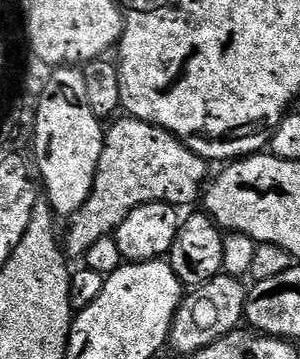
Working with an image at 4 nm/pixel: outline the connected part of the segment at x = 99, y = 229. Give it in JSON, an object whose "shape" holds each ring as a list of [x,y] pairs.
{"shape":[[[124,116],[124,121],[116,120],[115,126],[106,130],[103,138],[101,159],[97,163],[97,175],[89,199],[70,218],[67,233],[65,229],[65,249],[72,258],[82,258],[97,243],[97,239],[112,236],[115,230],[125,223],[125,219],[137,207],[142,205],[173,205],[184,207],[200,200],[201,194],[209,180],[209,162],[198,157],[189,146],[183,144],[167,129],[150,125],[148,121],[138,121],[136,117]]]}

